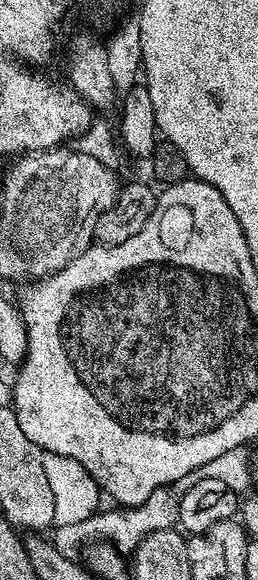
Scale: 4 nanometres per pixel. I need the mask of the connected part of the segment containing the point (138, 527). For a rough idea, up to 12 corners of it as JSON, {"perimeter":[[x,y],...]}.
{"perimeter":[[164,486],[137,506],[98,511],[55,528],[52,542],[75,558],[80,547],[139,542],[173,528],[179,500]]}

